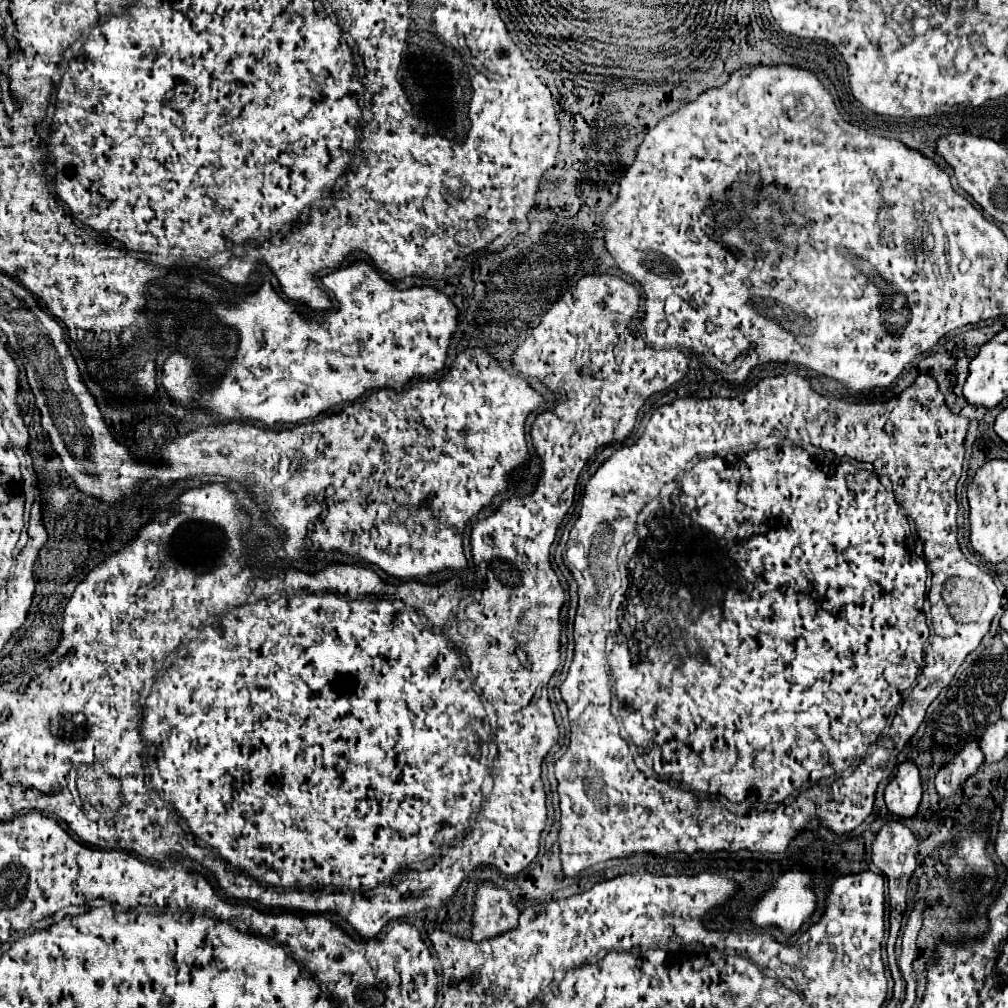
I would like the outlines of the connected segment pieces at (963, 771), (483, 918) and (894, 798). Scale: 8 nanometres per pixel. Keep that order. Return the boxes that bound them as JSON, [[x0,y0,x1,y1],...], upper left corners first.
[[936,741,984,799],[472,883,520,943],[886,761,922,819]]

